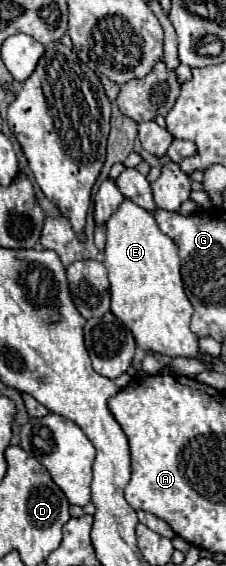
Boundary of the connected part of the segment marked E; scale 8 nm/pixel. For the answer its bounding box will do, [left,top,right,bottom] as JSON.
[104,198,200,356]

